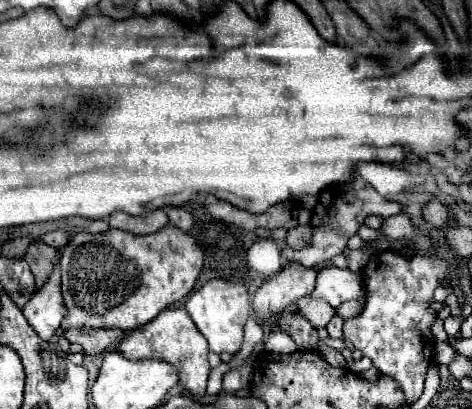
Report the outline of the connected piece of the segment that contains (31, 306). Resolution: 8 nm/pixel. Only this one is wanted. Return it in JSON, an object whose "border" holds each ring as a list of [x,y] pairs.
{"border":[[[54,270],[48,282],[22,308],[28,324],[42,340],[52,340],[64,318],[64,302],[60,294],[60,270]]]}

